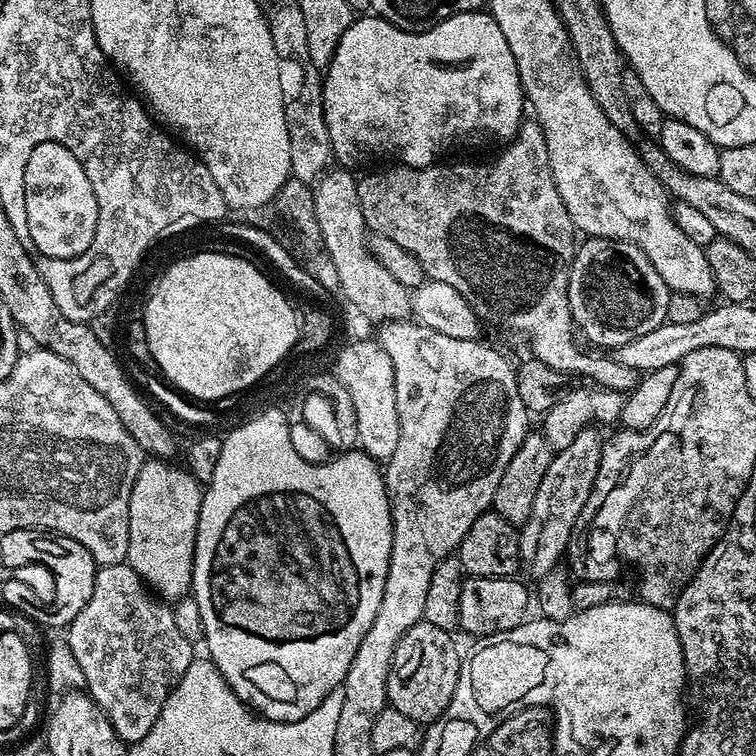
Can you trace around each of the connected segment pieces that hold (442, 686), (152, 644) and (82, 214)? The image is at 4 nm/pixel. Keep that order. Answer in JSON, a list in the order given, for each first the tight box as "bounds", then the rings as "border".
[{"bounds":[388,622,462,726],"border":[[[423,622],[410,626],[394,646],[388,675],[388,704],[414,718],[418,726],[435,724],[454,698],[458,686],[462,652],[456,649],[453,633]]]},{"bounds":[66,562,194,746],"border":[[[126,562],[97,567],[94,594],[90,594],[90,602],[82,606],[80,613],[68,625],[66,639],[70,650],[74,650],[74,658],[78,658],[78,666],[82,666],[82,674],[86,674],[84,688],[88,695],[104,711],[106,718],[110,718],[110,726],[114,726],[120,739],[129,746],[150,734],[150,728],[158,722],[158,714],[162,714],[169,694],[194,659],[193,641],[178,630],[172,608],[153,594],[144,579]]]},{"bounds":[24,140,98,260],"border":[[[47,140],[30,150],[24,192],[28,195],[30,244],[39,255],[58,254],[60,259],[69,260],[85,252],[90,242],[94,242],[98,230],[98,198],[94,198],[94,186],[90,186],[82,162],[66,146]]]}]

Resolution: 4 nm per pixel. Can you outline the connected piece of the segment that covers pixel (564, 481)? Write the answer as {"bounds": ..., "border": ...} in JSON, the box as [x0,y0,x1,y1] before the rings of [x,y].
{"bounds":[519,426,605,582],"border":[[[589,426],[566,446],[566,450],[553,455],[550,466],[546,470],[546,478],[542,478],[542,486],[538,486],[538,494],[534,494],[534,510],[530,510],[530,518],[519,525],[520,533],[520,566],[538,582],[543,576],[557,571],[560,559],[565,559],[571,534],[578,522],[582,510],[590,498],[594,482],[598,478],[598,466],[602,462],[602,450],[605,437],[600,436],[601,429]]]}

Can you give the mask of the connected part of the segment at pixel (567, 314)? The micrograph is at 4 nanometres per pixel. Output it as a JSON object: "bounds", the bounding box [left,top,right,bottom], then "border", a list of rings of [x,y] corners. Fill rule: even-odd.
{"bounds":[356,122,641,394],"border":[[[525,122],[516,139],[501,148],[504,149],[489,164],[437,162],[428,168],[395,166],[360,176],[356,181],[358,200],[367,231],[394,238],[398,246],[403,246],[422,262],[428,280],[454,286],[485,325],[521,332],[532,347],[531,355],[546,362],[546,366],[554,366],[554,370],[566,372],[572,378],[585,376],[588,379],[585,381],[597,388],[625,394],[632,392],[640,384],[641,372],[620,365],[604,354],[587,356],[572,337],[574,321],[568,301],[568,283],[578,233],[566,212],[562,194],[558,194],[558,186],[554,186],[544,131],[535,122]]]}

